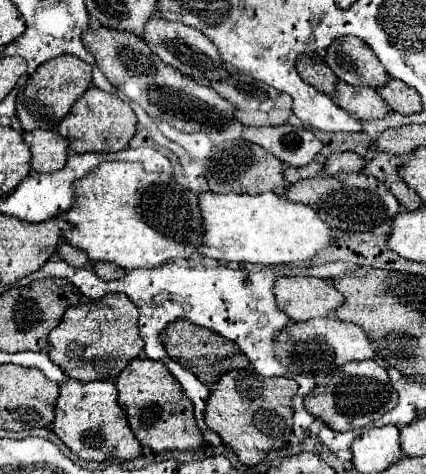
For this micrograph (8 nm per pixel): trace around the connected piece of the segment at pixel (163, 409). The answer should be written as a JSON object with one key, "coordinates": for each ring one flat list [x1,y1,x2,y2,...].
{"coordinates":[[135,357,117,377,117,403,125,411,127,421,135,437,145,449,155,453,161,451,191,451,201,447,203,435,195,425,191,401,183,397,179,383,169,373,169,369,161,361,153,361,147,357]]}

